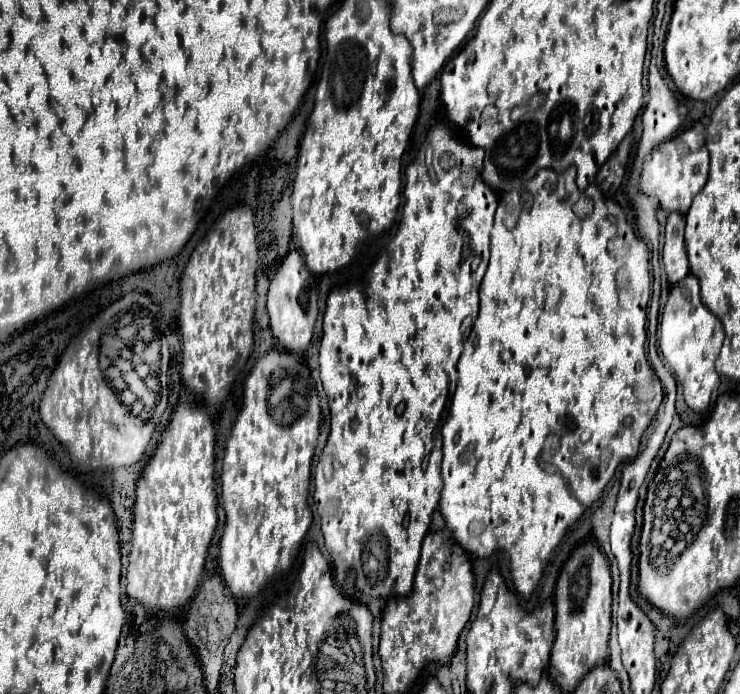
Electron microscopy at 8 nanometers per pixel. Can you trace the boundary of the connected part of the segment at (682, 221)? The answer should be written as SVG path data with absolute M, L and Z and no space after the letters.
M672 211L668 215L664 247L662 247L662 261L666 267L668 281L672 285L682 281L690 273L688 253L686 253L686 243L684 243L684 227L686 227L686 217L678 211Z

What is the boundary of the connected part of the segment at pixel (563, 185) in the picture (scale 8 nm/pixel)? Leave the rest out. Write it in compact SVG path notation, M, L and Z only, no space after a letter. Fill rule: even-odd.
M568 167L564 173L556 173L552 169L540 169L536 173L536 177L532 181L528 181L528 185L522 187L522 197L524 199L508 199L508 201L502 201L500 205L500 215L496 219L496 227L492 229L492 245L490 245L490 265L488 265L488 271L482 279L482 287L480 287L480 313L474 321L474 327L464 343L464 353L460 357L460 365L458 365L458 387L456 387L456 393L450 401L450 407L448 407L448 417L446 417L446 423L444 423L444 429L442 429L442 479L444 479L444 487L442 487L442 497L440 497L440 509L442 509L442 515L446 519L446 529L452 533L452 537L456 537L456 541L460 541L460 547L462 549L468 549L470 555L476 555L476 557L488 557L490 553L494 553L496 549L502 549L510 555L510 569L512 569L512 579L516 583L516 589L520 591L520 595L524 597L530 597L530 593L534 591L538 579L542 577L542 571L554 551L554 547L560 543L560 539L564 537L566 529L594 503L598 501L600 493L604 491L606 483L610 481L610 477L614 475L616 467L626 461L626 459L634 459L636 453L638 453L638 445L640 445L640 437L644 433L644 429L650 425L652 417L656 415L660 403L662 403L662 385L658 381L658 377L654 375L650 363L648 363L648 357L646 357L646 309L648 309L648 301L650 301L650 251L646 247L646 243L636 235L632 223L628 221L624 209L620 205L616 205L614 201L608 201L604 199L602 193L596 191L594 195L594 211L590 217L578 217L574 211L572 211L572 205L580 199L580 191L576 187L576 169L574 167ZM512 213L518 213L518 219L516 219L516 225L512 227Z

